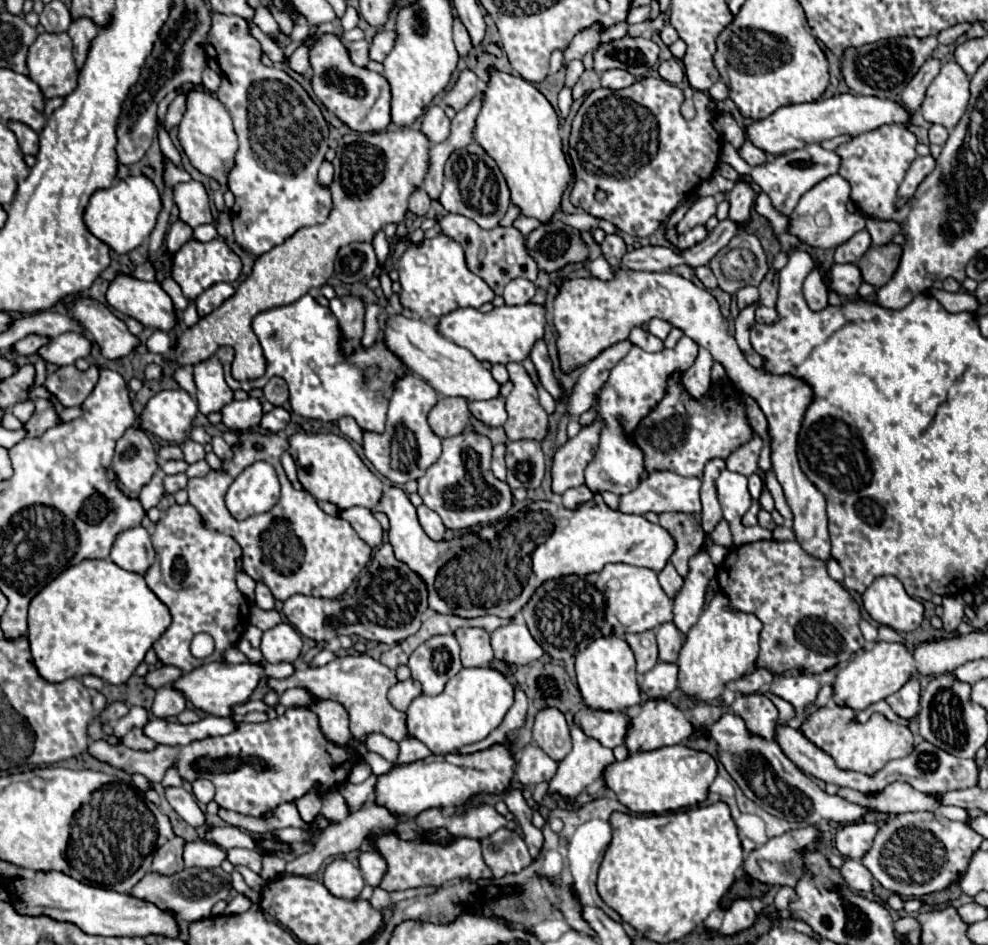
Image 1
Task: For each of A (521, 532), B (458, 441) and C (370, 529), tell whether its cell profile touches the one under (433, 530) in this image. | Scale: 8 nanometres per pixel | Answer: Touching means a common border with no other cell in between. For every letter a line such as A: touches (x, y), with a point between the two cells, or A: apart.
A: touches (424, 530)
B: touches (436, 513)
C: apart

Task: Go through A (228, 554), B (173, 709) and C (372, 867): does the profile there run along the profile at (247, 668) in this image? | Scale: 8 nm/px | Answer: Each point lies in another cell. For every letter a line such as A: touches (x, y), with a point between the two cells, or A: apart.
A: touches (202, 665)
B: touches (180, 691)
C: apart

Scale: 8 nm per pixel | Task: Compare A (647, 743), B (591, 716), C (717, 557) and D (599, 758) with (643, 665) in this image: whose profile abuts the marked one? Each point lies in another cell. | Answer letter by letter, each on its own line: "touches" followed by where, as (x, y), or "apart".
A: apart
B: apart
C: apart
D: apart

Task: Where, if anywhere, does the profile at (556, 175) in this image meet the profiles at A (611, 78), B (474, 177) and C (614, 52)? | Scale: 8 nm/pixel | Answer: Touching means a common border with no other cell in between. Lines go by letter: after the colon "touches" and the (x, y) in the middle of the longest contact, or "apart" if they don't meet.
A: apart
B: touches (497, 166)
C: touches (571, 174)

